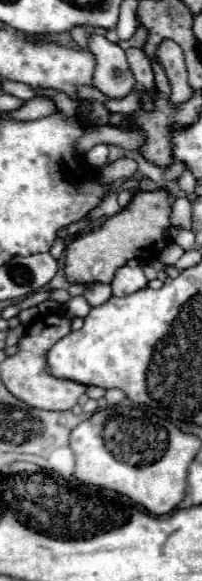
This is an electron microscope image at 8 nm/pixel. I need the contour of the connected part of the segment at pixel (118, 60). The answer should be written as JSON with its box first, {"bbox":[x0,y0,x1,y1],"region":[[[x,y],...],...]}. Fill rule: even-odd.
{"bbox":[88,35,136,99],"region":[[[90,35],[88,49],[96,57],[94,87],[108,99],[124,99],[134,91],[136,79],[132,77],[126,53],[120,45],[110,43],[104,35]]]}

